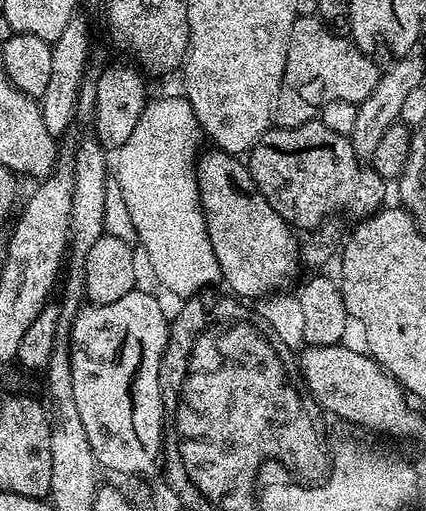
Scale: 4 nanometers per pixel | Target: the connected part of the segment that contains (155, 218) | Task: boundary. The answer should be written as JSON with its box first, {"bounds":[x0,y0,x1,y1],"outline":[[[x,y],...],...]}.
{"bounds":[113,95,221,298],"outline":[[[182,95],[167,96],[164,100],[152,99],[143,108],[141,118],[137,118],[137,126],[133,129],[133,134],[129,134],[125,146],[121,146],[113,156],[113,178],[121,186],[121,195],[125,198],[125,206],[129,206],[129,214],[133,218],[133,226],[139,235],[138,243],[143,244],[143,248],[147,251],[147,260],[151,263],[151,268],[155,271],[155,276],[172,292],[180,298],[192,297],[202,293],[202,288],[207,288],[210,284],[219,284],[221,277],[219,275],[219,263],[217,262],[217,254],[213,254],[213,242],[209,240],[209,230],[207,223],[203,217],[203,207],[201,206],[201,198],[199,197],[199,177],[197,175],[197,157],[200,155],[201,147],[199,143],[204,143],[205,133],[199,127],[199,119],[197,114],[193,114],[193,106]]]}

